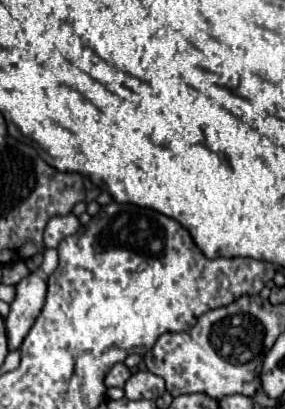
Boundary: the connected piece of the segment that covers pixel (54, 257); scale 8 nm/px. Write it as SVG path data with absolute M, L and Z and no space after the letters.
M44 250L44 262L40 266L44 276L50 276L56 270L56 264L58 264L58 252L56 250Z

